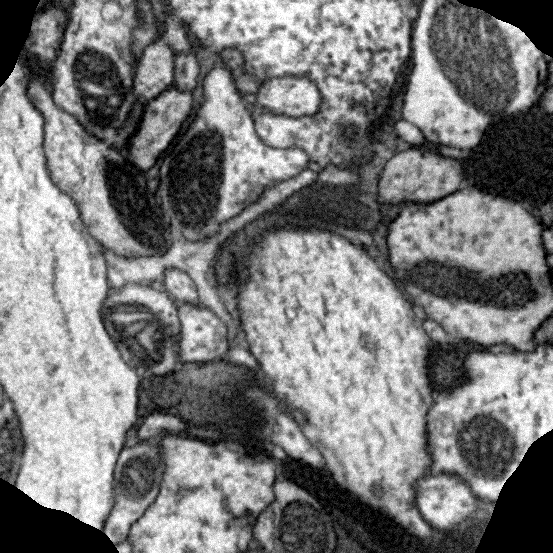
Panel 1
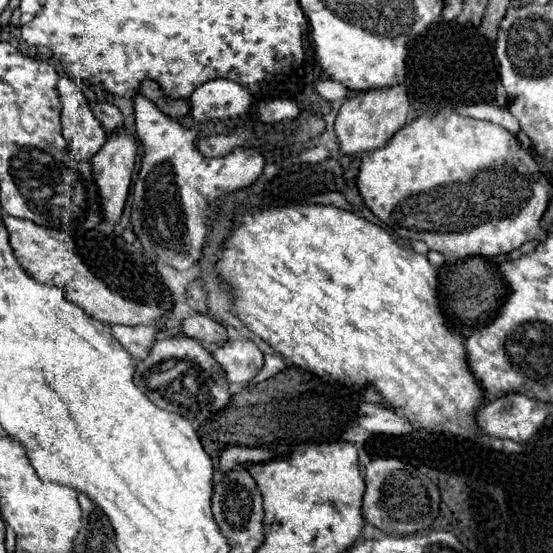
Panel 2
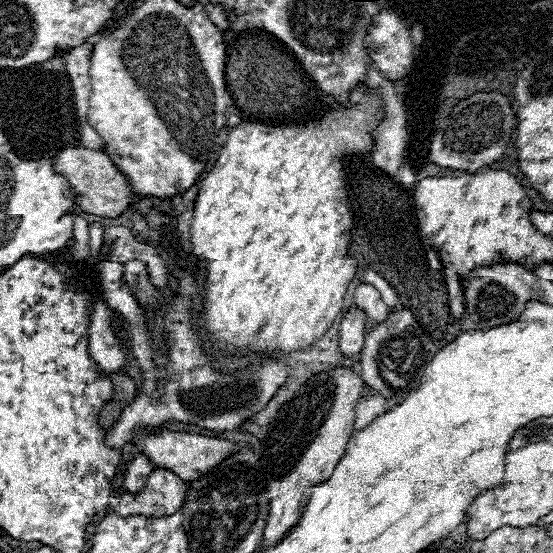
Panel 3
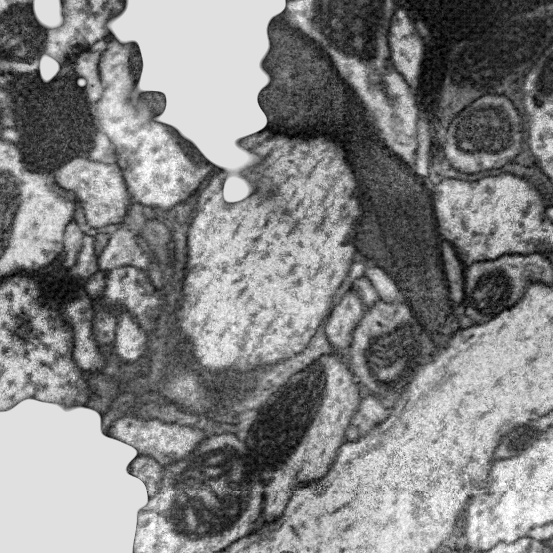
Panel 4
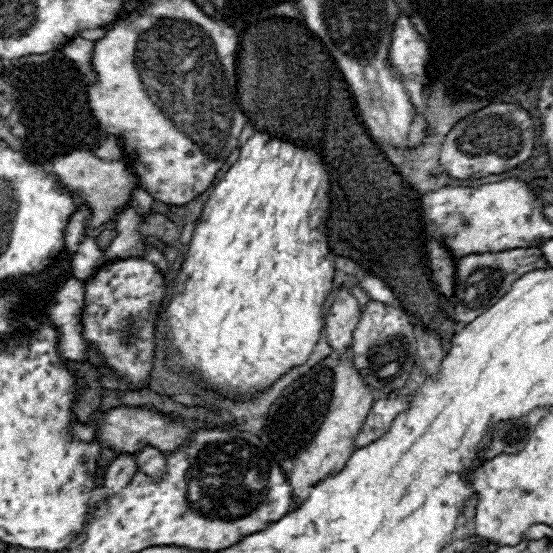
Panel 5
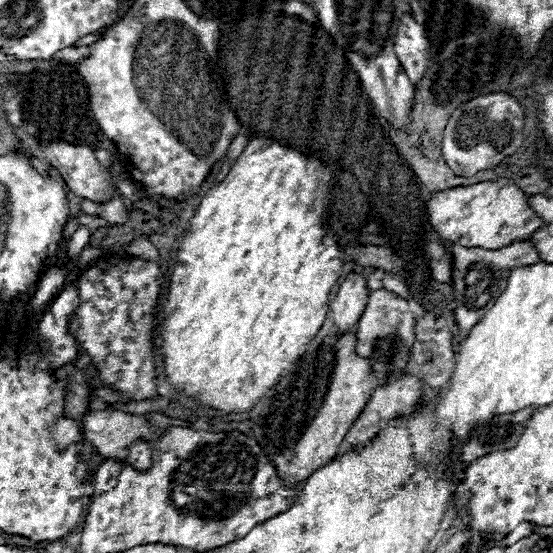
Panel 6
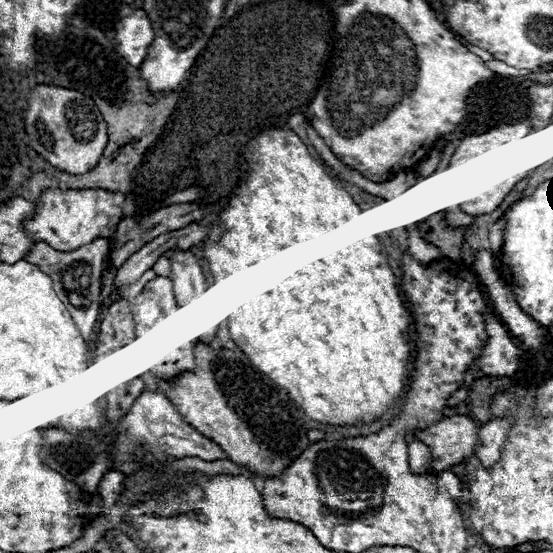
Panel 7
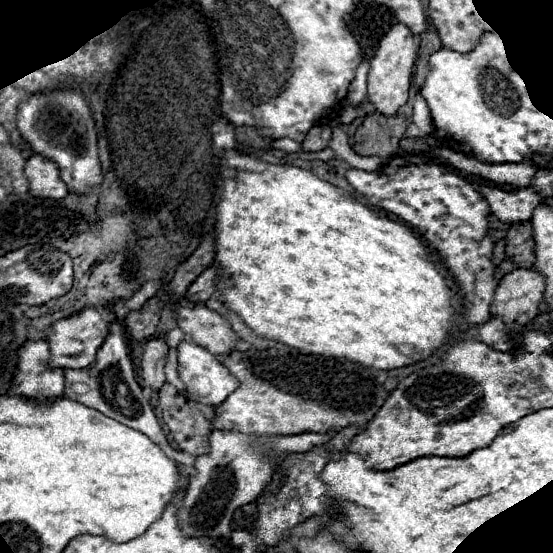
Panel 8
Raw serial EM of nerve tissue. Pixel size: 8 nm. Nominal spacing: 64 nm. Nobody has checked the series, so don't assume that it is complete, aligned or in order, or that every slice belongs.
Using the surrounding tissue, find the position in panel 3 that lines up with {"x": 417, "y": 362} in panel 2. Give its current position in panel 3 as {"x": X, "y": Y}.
{"x": 332, "y": 133}

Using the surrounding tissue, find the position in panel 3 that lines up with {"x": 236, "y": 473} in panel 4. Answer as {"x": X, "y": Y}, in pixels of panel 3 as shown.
{"x": 250, "y": 481}

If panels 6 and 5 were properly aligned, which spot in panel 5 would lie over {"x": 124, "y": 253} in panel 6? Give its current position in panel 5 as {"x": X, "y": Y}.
{"x": 127, "y": 251}

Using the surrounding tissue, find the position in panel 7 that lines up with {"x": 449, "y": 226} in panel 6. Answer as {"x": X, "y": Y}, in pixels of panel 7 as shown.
{"x": 101, "y": 224}

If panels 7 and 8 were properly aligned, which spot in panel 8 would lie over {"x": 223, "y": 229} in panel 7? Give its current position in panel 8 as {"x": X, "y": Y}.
{"x": 218, "y": 276}

